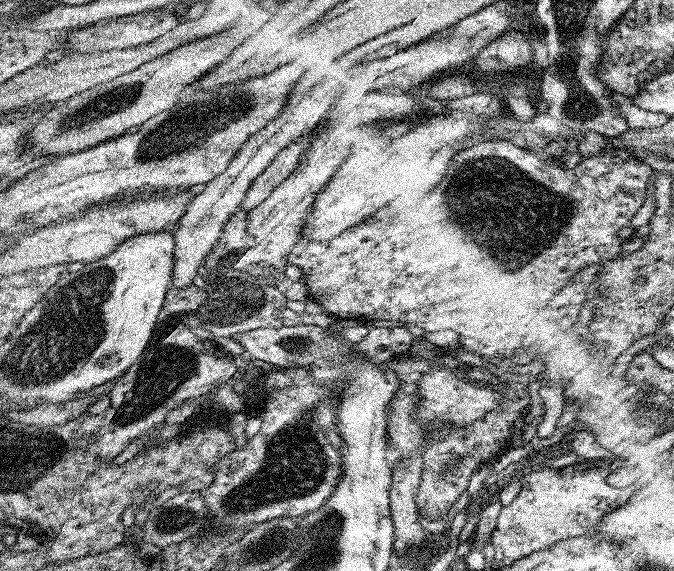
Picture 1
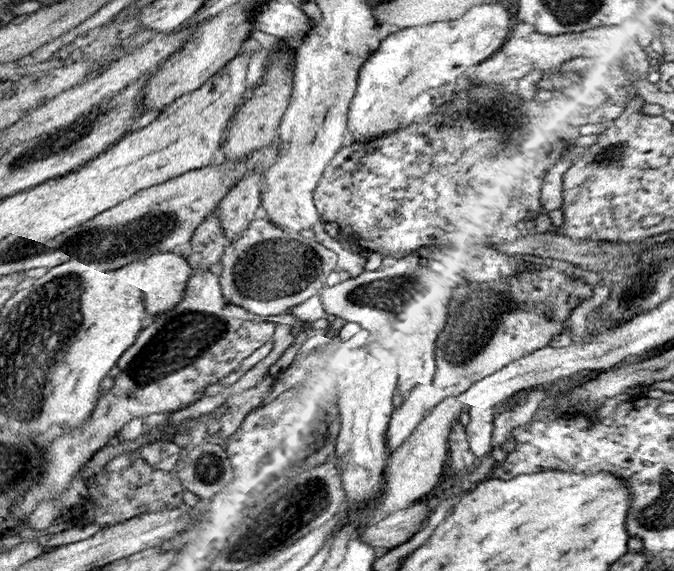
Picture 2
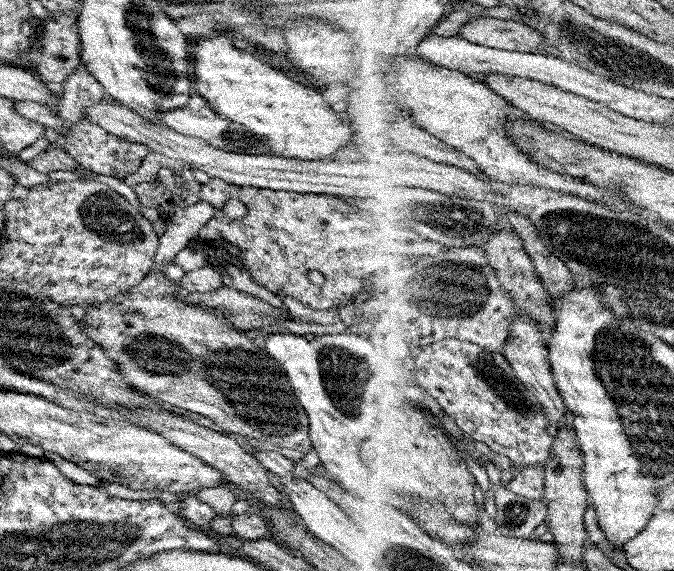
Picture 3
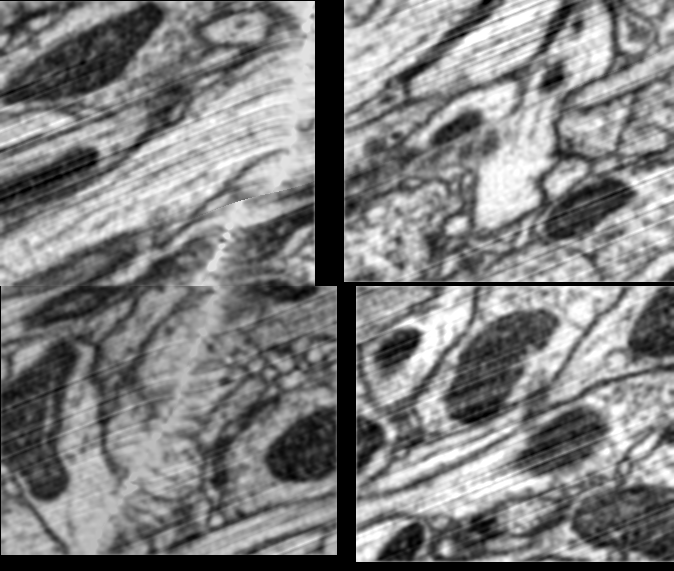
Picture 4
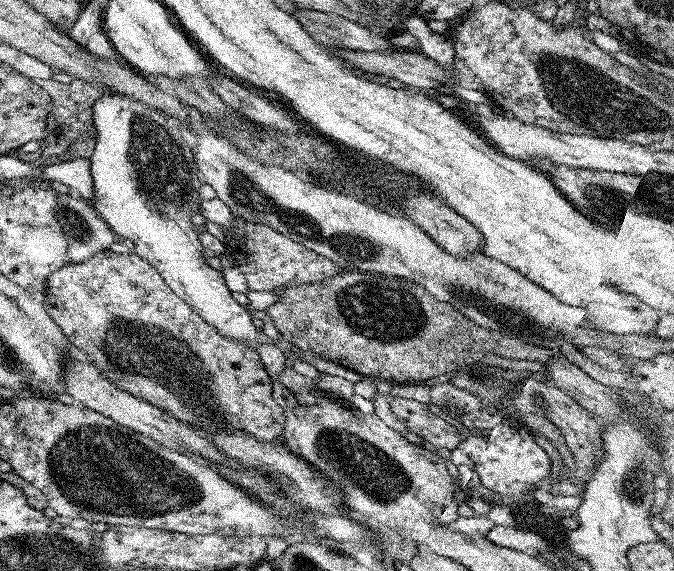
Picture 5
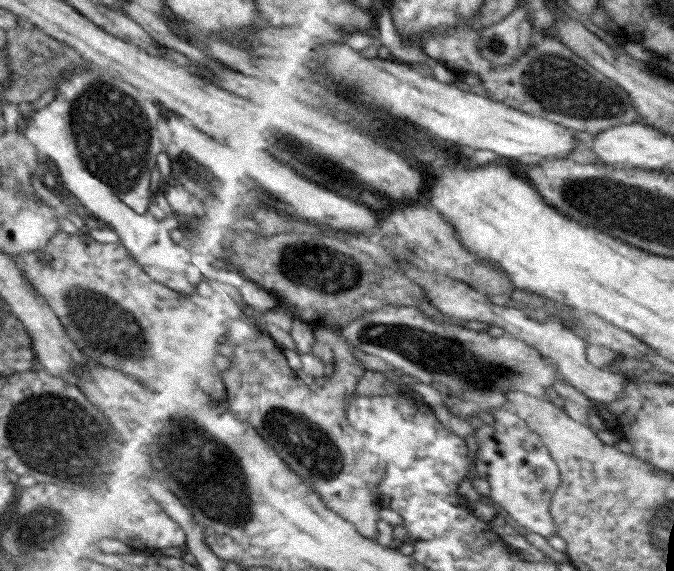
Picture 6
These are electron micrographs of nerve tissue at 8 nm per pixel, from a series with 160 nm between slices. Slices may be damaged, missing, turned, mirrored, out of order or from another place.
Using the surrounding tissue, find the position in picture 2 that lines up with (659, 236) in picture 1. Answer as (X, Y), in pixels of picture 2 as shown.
(633, 137)

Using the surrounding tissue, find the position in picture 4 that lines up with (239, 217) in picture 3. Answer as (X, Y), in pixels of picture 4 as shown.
(438, 215)

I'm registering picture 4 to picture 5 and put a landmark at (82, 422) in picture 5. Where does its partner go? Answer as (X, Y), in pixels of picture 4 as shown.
(595, 392)

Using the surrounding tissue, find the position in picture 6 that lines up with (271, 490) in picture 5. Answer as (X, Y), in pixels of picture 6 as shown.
(202, 470)

